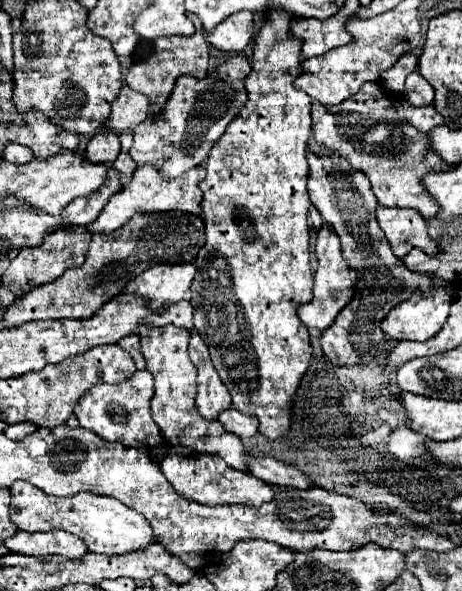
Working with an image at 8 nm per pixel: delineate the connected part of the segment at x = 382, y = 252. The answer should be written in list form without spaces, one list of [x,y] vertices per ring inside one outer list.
[[[307,150],[307,162],[309,162],[309,180],[307,180],[309,198],[321,212],[323,220],[329,222],[337,232],[337,236],[341,238],[341,250],[345,262],[349,262],[349,266],[353,266],[353,270],[359,272],[355,298],[349,302],[349,306],[345,306],[345,310],[341,310],[333,326],[329,326],[329,330],[323,332],[321,348],[329,364],[353,366],[361,364],[363,358],[373,358],[377,346],[385,340],[379,328],[385,314],[415,292],[431,296],[435,292],[435,278],[429,274],[411,272],[403,264],[403,260],[393,256],[389,242],[385,242],[385,236],[377,226],[375,220],[377,198],[365,174],[353,170],[353,166],[349,166],[349,160],[341,156],[317,156],[311,150]]]

